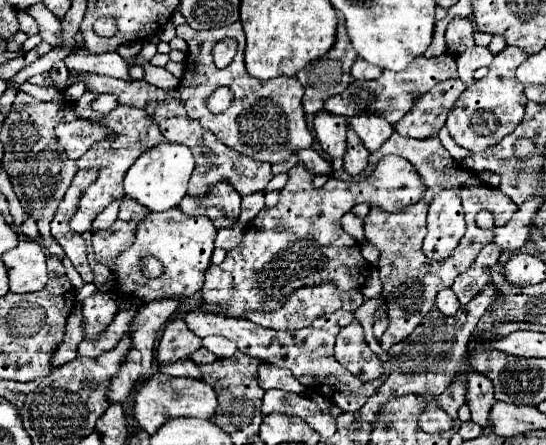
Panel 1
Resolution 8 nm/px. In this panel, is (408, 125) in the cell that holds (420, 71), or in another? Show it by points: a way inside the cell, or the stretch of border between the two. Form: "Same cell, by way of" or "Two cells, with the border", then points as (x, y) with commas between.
Two cells, with the border (394, 126), (404, 115), (410, 112), (412, 105), (415, 105), (415, 102), (421, 96), (424, 96), (424, 93), (431, 91), (441, 82), (459, 77)

